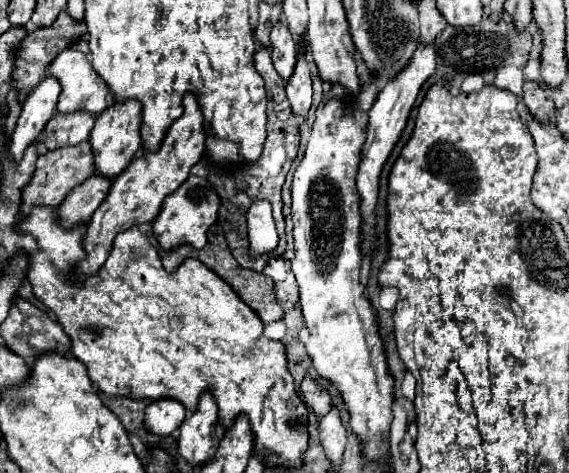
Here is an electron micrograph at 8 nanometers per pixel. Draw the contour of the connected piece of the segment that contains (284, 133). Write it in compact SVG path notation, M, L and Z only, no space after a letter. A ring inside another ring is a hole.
M259 48L255 52L255 64L259 74L265 80L265 90L267 90L267 140L265 140L265 148L263 154L257 162L253 164L243 164L237 168L231 168L227 174L219 174L211 164L207 164L209 168L209 182L213 184L215 192L221 198L221 208L219 208L219 218L217 222L221 224L225 238L229 242L229 248L235 256L235 260L241 264L241 268L249 268L255 272L263 272L263 268L267 266L267 256L257 258L257 260L249 260L247 258L247 222L245 222L245 214L249 210L249 206L257 200L269 200L273 206L273 218L277 224L277 232L279 232L279 248L277 254L285 252L285 218L283 218L283 200L281 200L281 188L285 182L285 176L293 164L293 160L297 158L297 150L299 150L299 122L297 116L291 112L291 106L287 102L285 96L285 80L277 74L277 70L273 68L271 56L267 48Z

